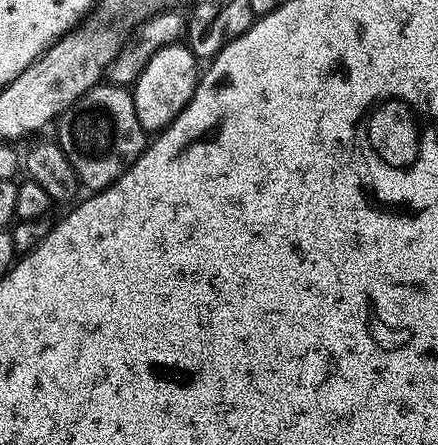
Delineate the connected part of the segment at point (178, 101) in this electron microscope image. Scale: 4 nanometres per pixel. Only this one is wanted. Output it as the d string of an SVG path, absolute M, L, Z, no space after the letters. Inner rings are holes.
M185 45L164 47L155 57L151 57L151 61L131 87L135 113L146 133L164 131L170 123L176 121L177 115L192 101L199 82L197 66L199 66L198 60Z

